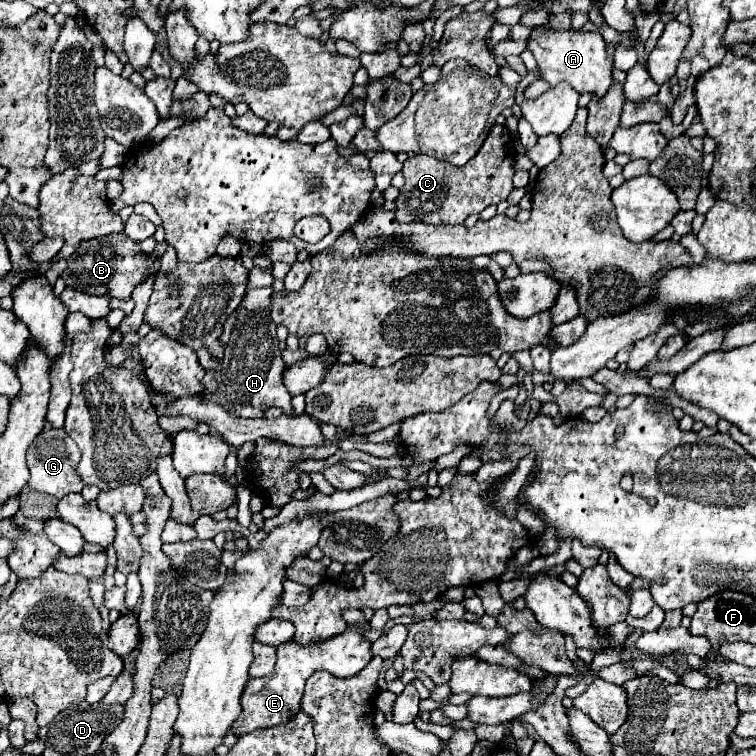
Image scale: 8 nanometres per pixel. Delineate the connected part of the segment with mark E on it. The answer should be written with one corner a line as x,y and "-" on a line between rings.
349,626
343,634
311,644
311,646
297,646
295,642
285,642
277,648
277,664
275,670
269,676
263,678
251,678
243,690
241,696
241,706
243,712
233,722
231,732
235,736
243,736
245,732
253,732
257,728
271,728
279,724
287,724
295,718
295,714
301,710
299,702
303,696
303,686
305,680
317,672
317,670
327,670
337,678
351,678
359,674
369,660
373,658
371,654
371,642
363,638
361,632
355,630
355,626

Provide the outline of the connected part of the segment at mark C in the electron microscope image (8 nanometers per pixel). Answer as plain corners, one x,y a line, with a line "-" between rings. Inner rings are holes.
495,124
481,150
465,166
453,166
425,154
413,154
403,164
405,184
395,200
395,218
399,222
425,224
463,224
469,214
479,214
491,204
503,202
513,188
515,140
503,124

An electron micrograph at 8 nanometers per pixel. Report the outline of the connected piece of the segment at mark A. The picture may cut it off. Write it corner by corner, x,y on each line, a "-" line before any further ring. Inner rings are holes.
549,24
537,26
531,30
531,38
527,48
533,52
541,78
549,82
549,86
557,86
561,80
573,86
577,92
589,92
603,96
613,82
611,76
611,60
605,52
605,40
599,32
583,32
583,30
553,30

